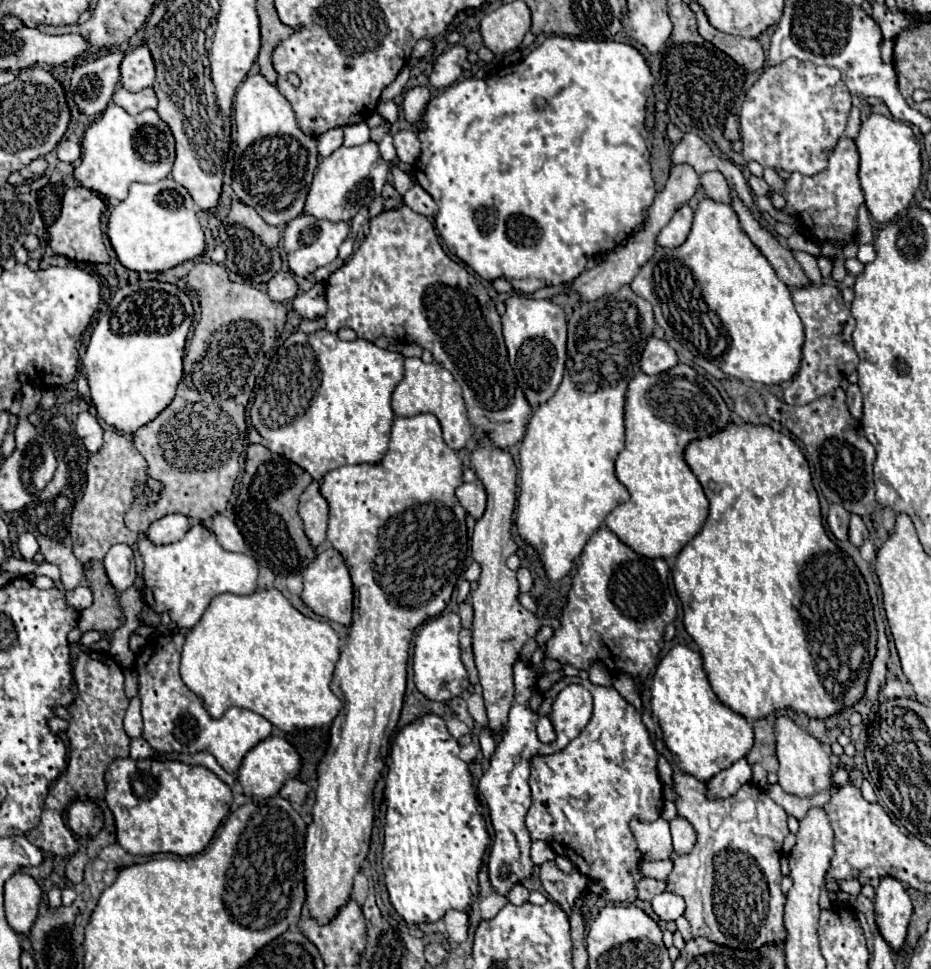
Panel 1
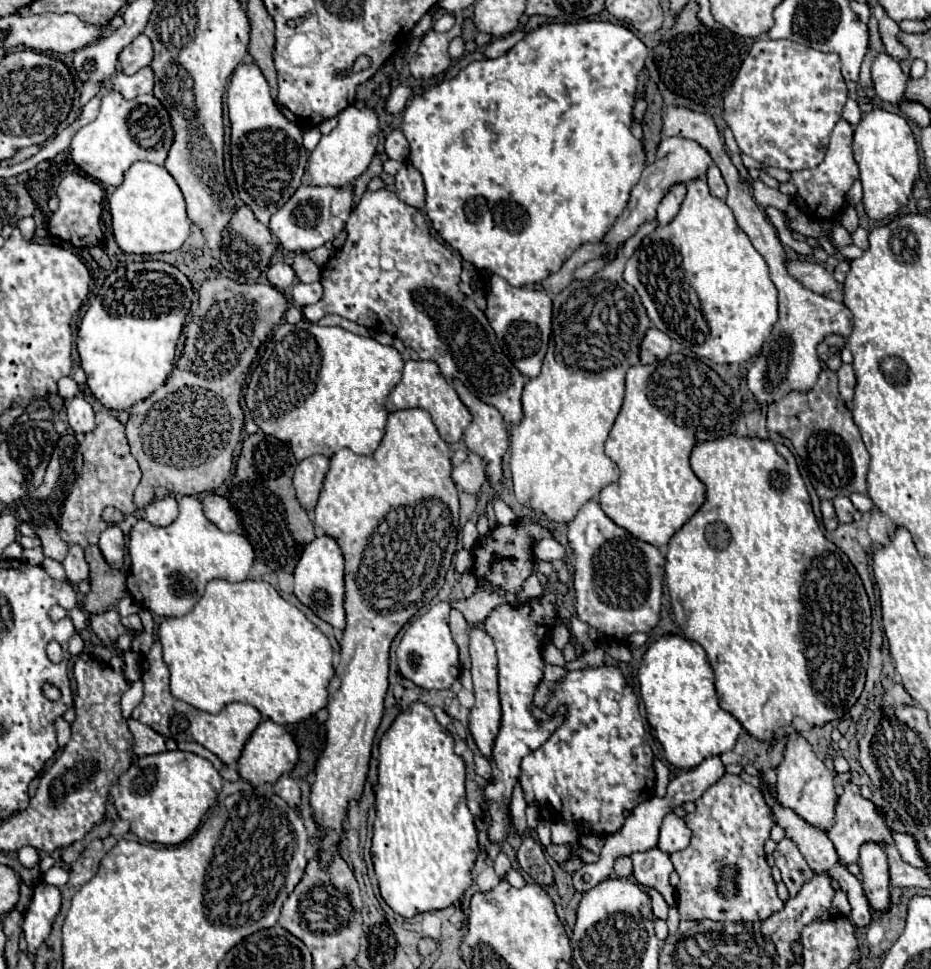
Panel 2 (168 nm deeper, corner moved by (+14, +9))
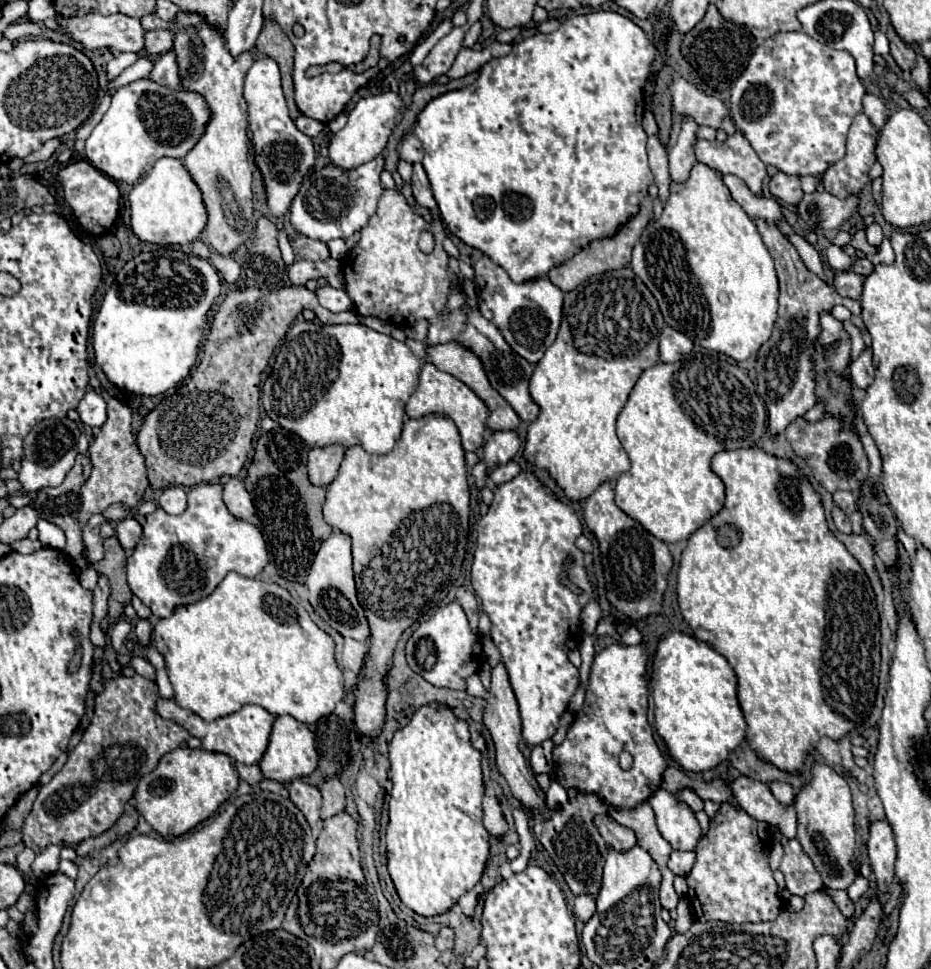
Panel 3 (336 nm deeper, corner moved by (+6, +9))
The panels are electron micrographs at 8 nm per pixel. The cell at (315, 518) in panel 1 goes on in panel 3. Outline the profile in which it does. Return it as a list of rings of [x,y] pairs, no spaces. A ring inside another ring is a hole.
[[[340,445],[312,449],[308,453],[310,483],[314,483],[316,487],[326,487],[328,483],[332,483],[342,463],[342,457],[344,457],[344,447]]]

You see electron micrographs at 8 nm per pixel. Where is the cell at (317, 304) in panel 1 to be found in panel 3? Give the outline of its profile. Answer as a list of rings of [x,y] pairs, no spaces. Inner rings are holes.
[[[322,285],[322,287],[316,287],[314,293],[316,293],[320,305],[334,311],[334,313],[352,309],[352,303],[350,303],[348,295],[342,289],[334,289],[332,285]]]

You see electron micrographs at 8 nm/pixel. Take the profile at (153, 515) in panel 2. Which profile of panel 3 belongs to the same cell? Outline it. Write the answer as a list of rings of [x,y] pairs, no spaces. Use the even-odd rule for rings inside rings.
[[[168,487],[158,499],[158,505],[168,515],[180,515],[186,511],[186,491],[180,487]]]

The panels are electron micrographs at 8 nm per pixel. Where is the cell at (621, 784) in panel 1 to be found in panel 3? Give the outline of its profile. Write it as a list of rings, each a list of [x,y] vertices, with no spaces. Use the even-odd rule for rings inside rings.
[[[644,643],[634,647],[610,645],[600,651],[592,663],[584,705],[576,711],[566,739],[552,749],[556,763],[554,779],[566,789],[598,795],[610,807],[636,809],[650,799],[662,785],[666,759],[656,747],[646,711],[648,687]],[[624,749],[634,757],[634,765],[628,771],[618,763],[618,755]]]

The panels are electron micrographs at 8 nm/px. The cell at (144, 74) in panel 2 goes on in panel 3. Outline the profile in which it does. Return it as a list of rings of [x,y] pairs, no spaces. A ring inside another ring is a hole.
[[[172,51],[160,55],[156,61],[154,61],[154,67],[148,75],[150,79],[154,79],[156,83],[162,83],[164,87],[178,87],[180,83],[180,77],[178,77],[178,65],[176,65],[176,57]]]

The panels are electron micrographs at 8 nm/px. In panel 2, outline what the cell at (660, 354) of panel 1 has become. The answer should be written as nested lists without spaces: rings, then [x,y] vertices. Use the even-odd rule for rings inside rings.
[[[650,327],[640,347],[640,363],[646,365],[646,363],[666,359],[670,355],[670,345],[672,345],[672,339],[666,333],[662,333],[656,327]]]

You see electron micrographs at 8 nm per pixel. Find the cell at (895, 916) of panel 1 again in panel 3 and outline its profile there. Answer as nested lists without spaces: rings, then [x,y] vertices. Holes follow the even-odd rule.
[[[874,821],[870,825],[868,839],[868,857],[872,871],[876,875],[876,885],[880,893],[888,893],[888,885],[894,881],[894,863],[896,863],[896,843],[892,827],[886,821]]]

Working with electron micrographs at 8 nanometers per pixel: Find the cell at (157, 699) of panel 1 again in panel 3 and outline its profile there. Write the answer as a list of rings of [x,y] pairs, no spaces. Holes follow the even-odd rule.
[[[158,697],[154,711],[164,719],[170,719],[170,721],[182,725],[192,737],[198,737],[206,751],[226,753],[228,757],[232,757],[232,759],[236,759],[238,763],[244,763],[244,765],[256,765],[262,759],[266,745],[268,745],[270,729],[272,729],[272,723],[274,723],[274,717],[260,705],[244,705],[240,711],[236,711],[232,715],[226,715],[226,717],[220,717],[220,719],[214,719],[214,721],[204,721],[194,711],[178,707],[174,697],[170,697],[170,699]]]

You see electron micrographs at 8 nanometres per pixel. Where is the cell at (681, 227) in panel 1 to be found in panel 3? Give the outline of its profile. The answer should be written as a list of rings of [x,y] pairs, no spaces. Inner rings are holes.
[[[680,119],[680,123],[682,123],[682,131],[680,131],[678,143],[668,153],[672,183],[686,183],[686,179],[690,177],[690,171],[696,163],[696,157],[694,157],[696,137],[694,137],[694,133],[696,133],[698,125],[692,119]]]

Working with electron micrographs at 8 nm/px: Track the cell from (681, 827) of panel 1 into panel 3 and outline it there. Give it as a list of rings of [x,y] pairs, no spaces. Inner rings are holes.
[[[656,791],[648,803],[652,805],[656,813],[656,823],[660,835],[672,845],[676,851],[692,851],[700,837],[700,825],[694,817],[694,813],[676,801],[676,797],[668,791]]]

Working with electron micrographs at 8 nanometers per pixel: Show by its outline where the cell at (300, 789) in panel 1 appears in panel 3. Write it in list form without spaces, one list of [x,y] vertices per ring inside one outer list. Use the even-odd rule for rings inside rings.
[[[294,779],[290,785],[288,785],[288,793],[290,793],[290,799],[292,803],[304,813],[306,821],[310,825],[316,825],[318,819],[320,819],[320,803],[322,803],[322,795],[320,791],[314,787],[314,785],[308,785],[300,779]]]

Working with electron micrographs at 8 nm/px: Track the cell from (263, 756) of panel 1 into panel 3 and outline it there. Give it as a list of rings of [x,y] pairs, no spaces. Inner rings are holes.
[[[280,715],[276,717],[274,725],[272,725],[272,733],[270,733],[270,743],[266,753],[260,759],[260,771],[266,779],[278,781],[278,783],[290,783],[296,777],[304,777],[310,775],[316,769],[318,763],[318,755],[316,755],[316,741],[314,741],[314,733],[300,721],[296,721],[290,715]]]

